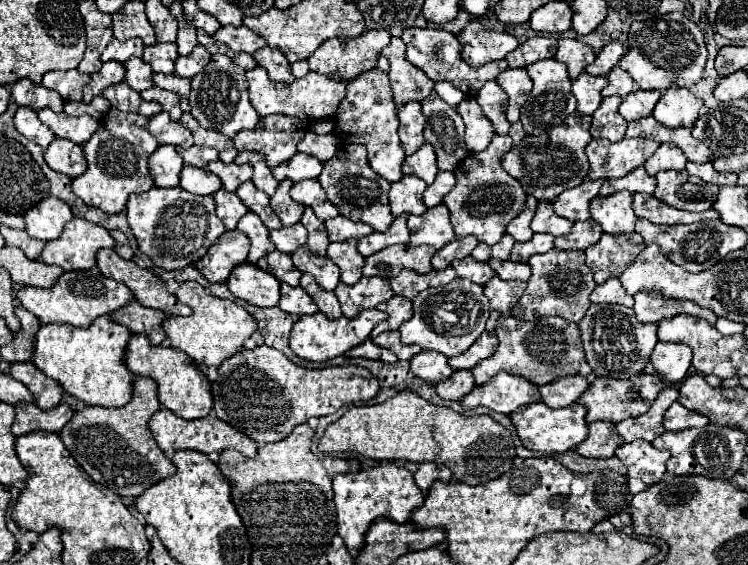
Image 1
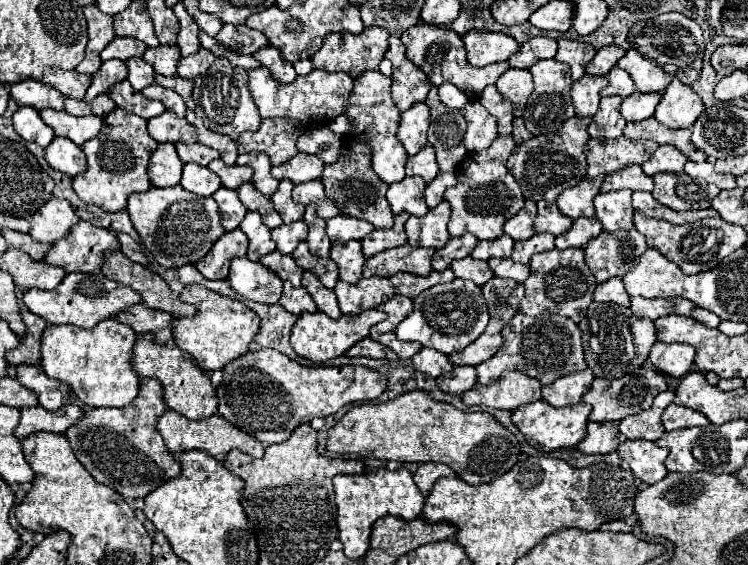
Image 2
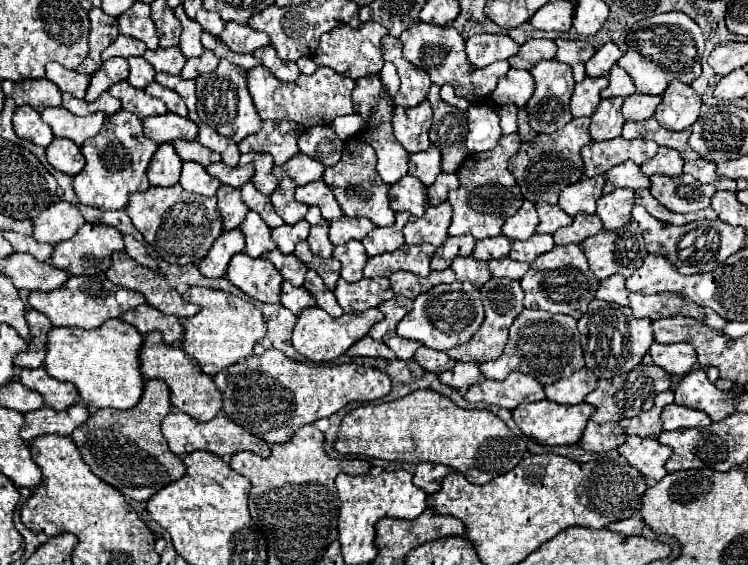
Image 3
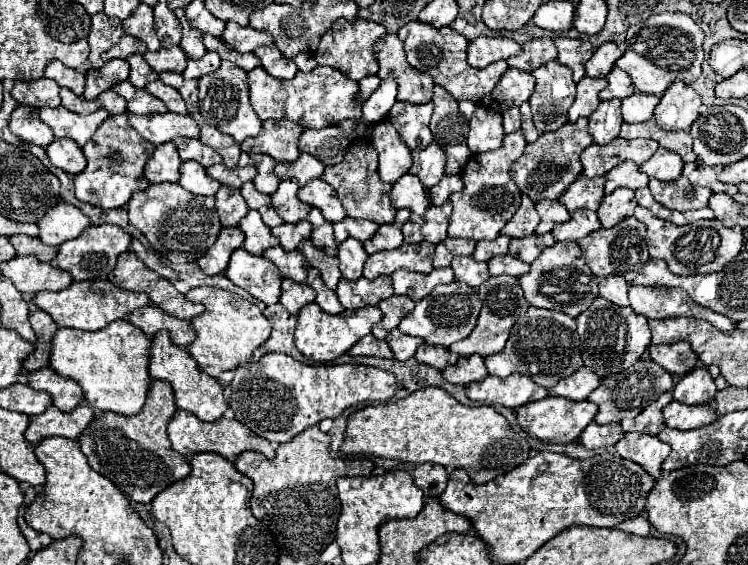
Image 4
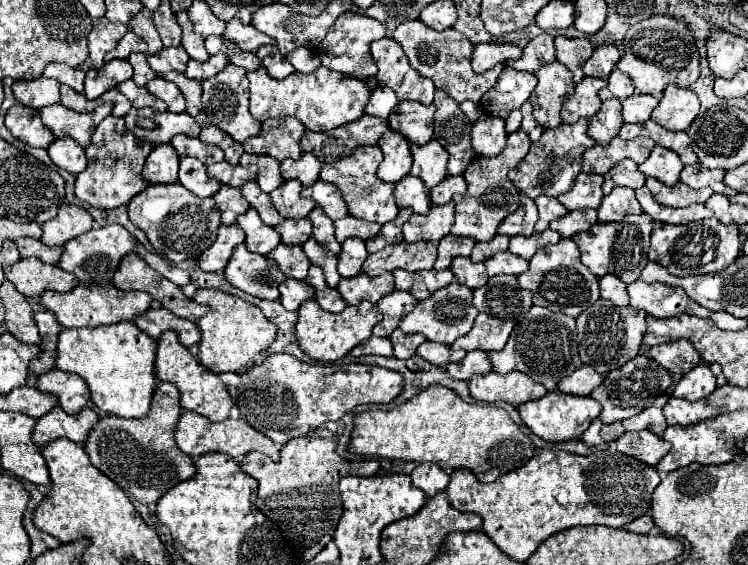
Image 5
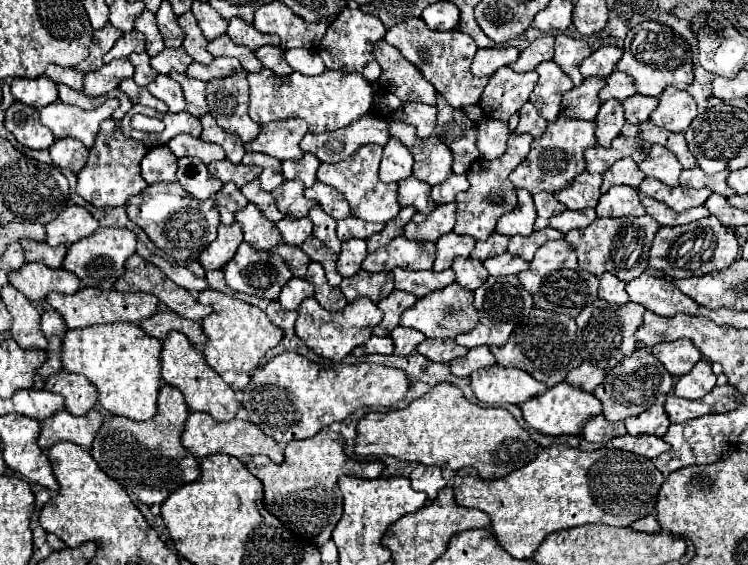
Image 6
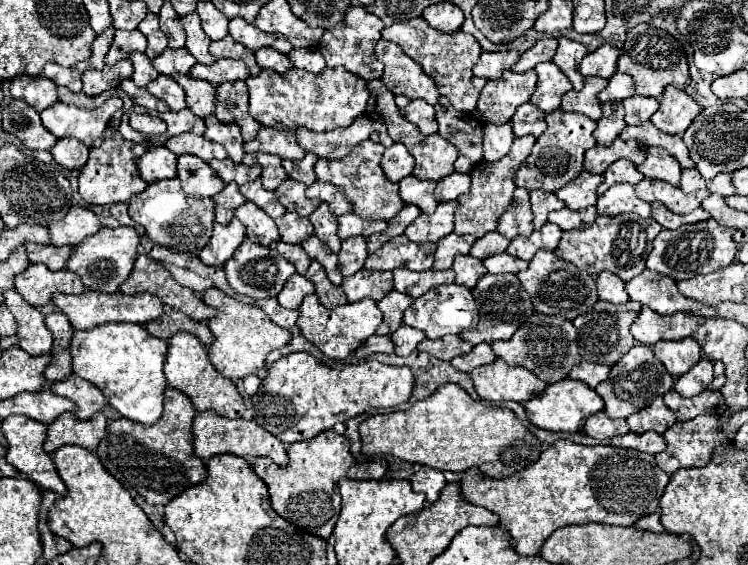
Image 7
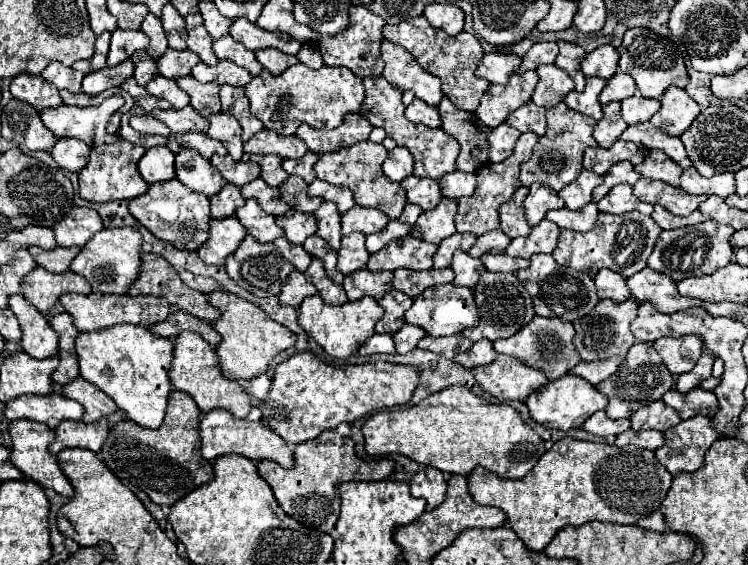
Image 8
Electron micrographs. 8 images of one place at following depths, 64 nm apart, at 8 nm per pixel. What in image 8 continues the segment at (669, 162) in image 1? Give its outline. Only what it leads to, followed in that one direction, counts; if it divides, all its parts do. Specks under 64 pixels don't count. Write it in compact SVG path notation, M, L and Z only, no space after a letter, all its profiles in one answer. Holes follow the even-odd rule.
M650 150L644 162L636 166L636 172L640 172L644 178L654 178L654 180L662 180L672 186L678 186L682 168L662 150Z

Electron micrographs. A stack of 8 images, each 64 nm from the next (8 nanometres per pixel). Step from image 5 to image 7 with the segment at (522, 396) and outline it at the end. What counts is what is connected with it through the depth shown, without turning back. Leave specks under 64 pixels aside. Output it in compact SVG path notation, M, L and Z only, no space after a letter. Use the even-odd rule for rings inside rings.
M494 360L492 364L476 368L470 376L478 396L490 402L514 400L524 404L546 388L546 382L538 380L532 372L526 368L508 366L504 360Z

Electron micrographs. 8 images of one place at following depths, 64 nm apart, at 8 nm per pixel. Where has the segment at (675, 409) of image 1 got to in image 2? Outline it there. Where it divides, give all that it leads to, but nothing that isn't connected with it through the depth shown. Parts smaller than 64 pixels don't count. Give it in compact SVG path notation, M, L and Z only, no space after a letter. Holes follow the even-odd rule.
M670 404L662 414L662 424L666 430L678 430L678 428L692 428L692 426L708 426L710 422L706 416L702 416L696 410L688 410L678 404Z

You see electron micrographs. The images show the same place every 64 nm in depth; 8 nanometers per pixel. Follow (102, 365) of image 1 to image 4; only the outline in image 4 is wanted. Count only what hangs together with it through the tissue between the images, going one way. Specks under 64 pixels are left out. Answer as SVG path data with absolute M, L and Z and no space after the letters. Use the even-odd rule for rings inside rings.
M114 320L94 332L58 328L52 338L50 368L60 376L78 382L84 392L84 400L92 408L130 416L142 410L152 382L146 374L146 348L150 348L150 338L126 320Z

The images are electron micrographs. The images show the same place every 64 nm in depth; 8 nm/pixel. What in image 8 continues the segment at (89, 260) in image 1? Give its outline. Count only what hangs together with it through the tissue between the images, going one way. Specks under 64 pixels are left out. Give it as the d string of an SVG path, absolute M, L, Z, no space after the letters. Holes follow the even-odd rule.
M134 226L122 228L104 228L94 238L88 240L86 246L72 260L70 270L84 276L94 292L102 294L124 294L126 288L138 278L140 272L140 256L142 256L142 236Z

